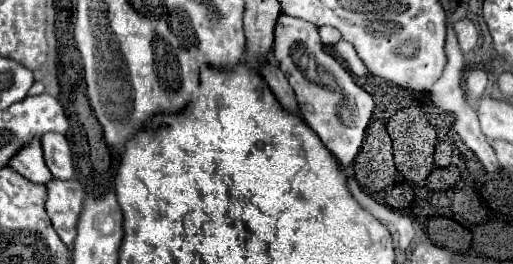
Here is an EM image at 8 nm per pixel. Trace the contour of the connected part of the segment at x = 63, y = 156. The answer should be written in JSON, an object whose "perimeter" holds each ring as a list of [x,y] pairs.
{"perimeter":[[[46,133],[42,137],[42,149],[44,149],[44,161],[46,161],[52,177],[56,177],[56,179],[74,177],[70,145],[62,133]]]}

